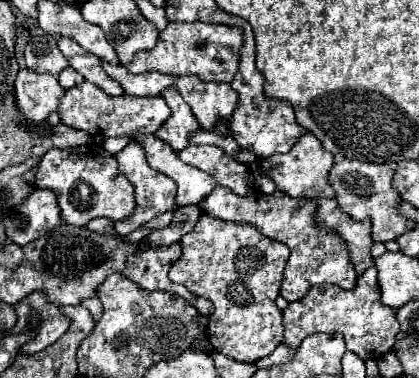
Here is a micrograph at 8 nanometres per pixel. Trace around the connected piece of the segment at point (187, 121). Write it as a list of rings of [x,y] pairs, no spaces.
[[[166,90],[166,94],[162,94],[162,98],[166,100],[166,104],[172,110],[172,116],[164,122],[164,126],[156,132],[158,138],[162,138],[164,142],[168,142],[176,152],[184,150],[190,142],[190,136],[200,128],[190,106],[184,102],[184,98],[178,94],[178,90]]]

